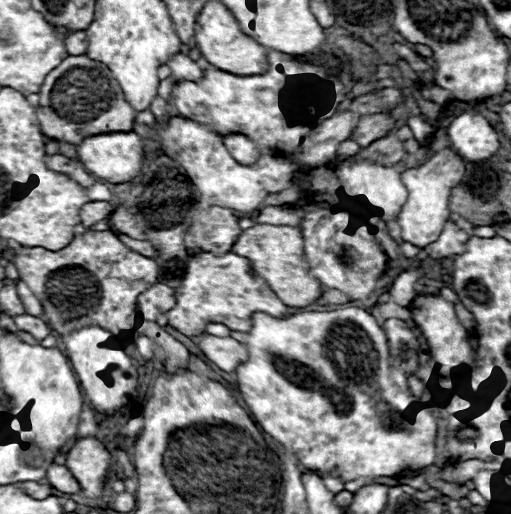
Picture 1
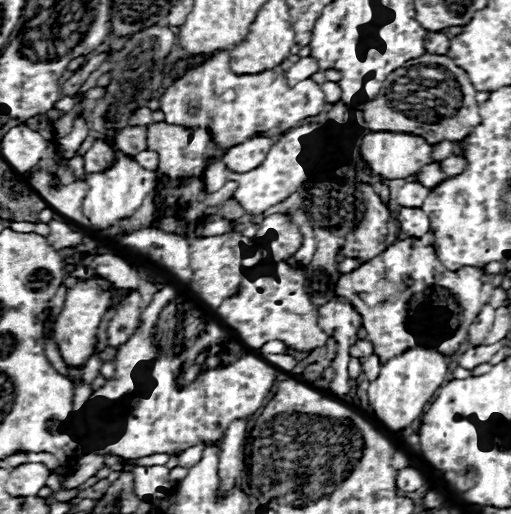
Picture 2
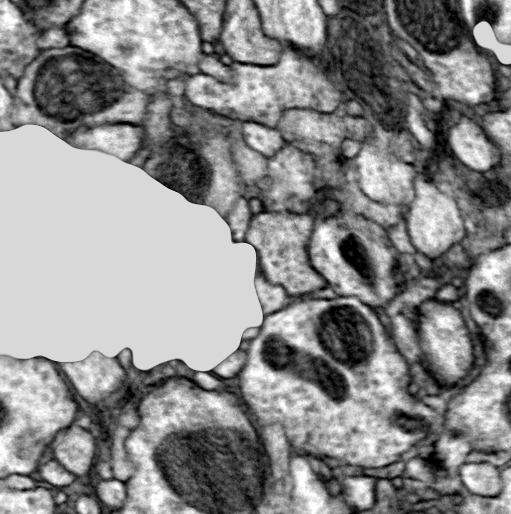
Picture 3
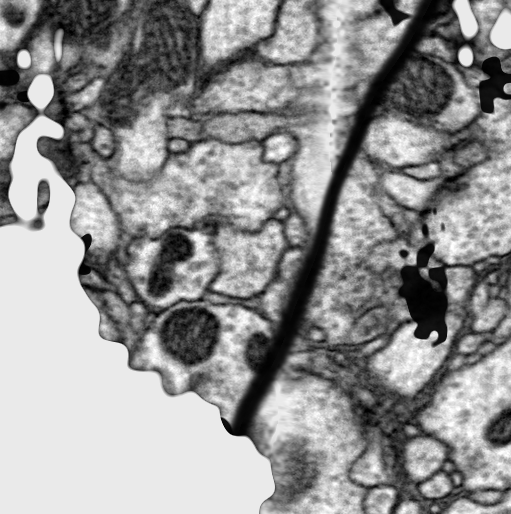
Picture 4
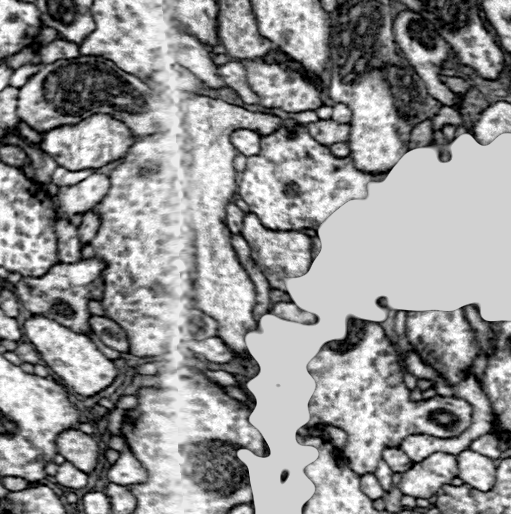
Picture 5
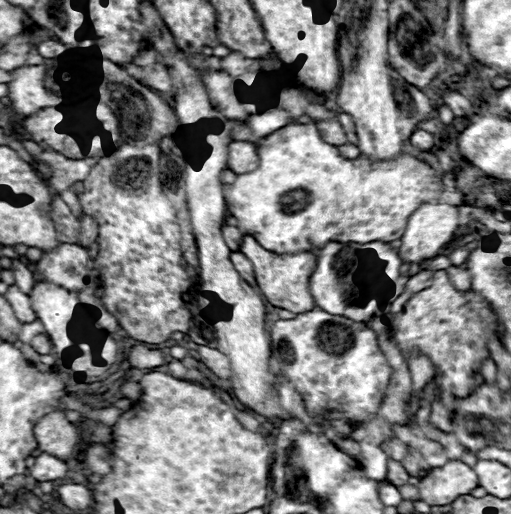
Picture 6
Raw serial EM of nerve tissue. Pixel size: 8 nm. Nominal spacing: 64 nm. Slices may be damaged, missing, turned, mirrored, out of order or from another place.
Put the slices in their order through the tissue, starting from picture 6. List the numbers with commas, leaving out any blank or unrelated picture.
6, 5, 4, 3, 2, 1

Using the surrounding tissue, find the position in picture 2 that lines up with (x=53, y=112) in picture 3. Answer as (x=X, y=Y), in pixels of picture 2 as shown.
(x=445, y=114)

